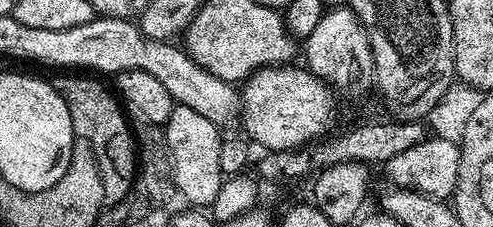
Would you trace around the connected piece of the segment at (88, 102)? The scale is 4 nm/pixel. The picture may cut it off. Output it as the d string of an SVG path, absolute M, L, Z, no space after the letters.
M93 75L73 76L77 77L52 78L52 87L61 96L63 103L67 103L74 134L87 139L95 155L99 179L103 179L103 199L106 206L120 206L134 192L137 180L137 143L133 140L126 110L110 86L108 89L103 82L96 81L101 79Z

